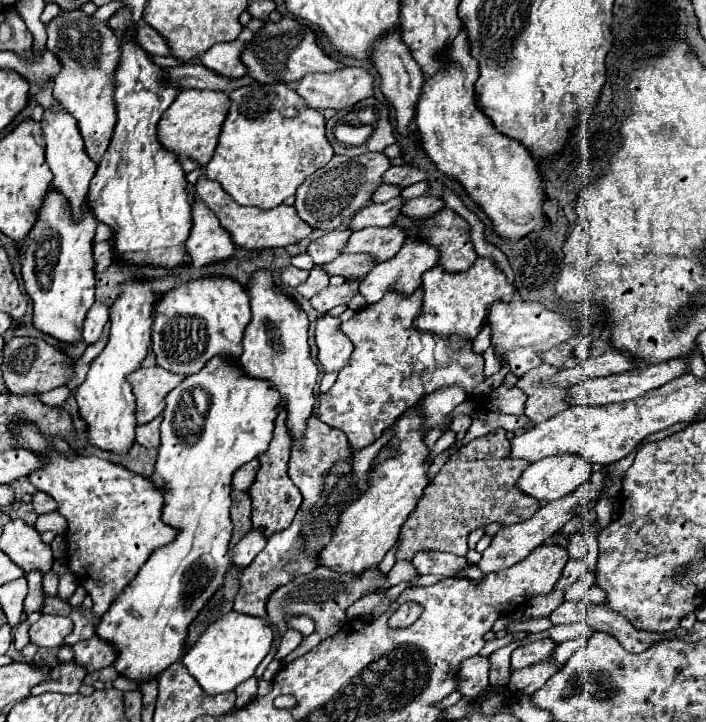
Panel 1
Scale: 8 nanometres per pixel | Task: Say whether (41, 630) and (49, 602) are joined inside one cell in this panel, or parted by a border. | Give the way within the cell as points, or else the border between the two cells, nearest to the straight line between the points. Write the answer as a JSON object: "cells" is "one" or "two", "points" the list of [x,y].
{"cells":"two","points":[[42,613],[59,616],[70,616]]}

